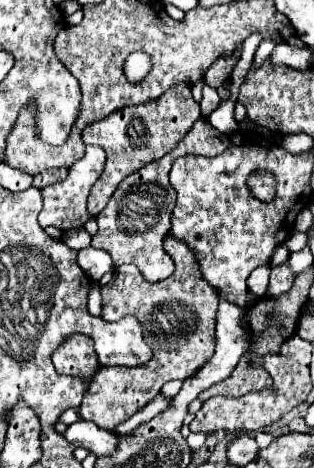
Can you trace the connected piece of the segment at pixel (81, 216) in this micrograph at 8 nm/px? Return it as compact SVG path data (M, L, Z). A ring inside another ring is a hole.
M86 145L86 155L74 167L68 169L68 177L64 181L60 181L60 183L54 183L54 185L42 189L44 207L42 207L40 215L38 215L40 227L50 227L52 225L52 227L58 227L62 231L84 227L84 223L90 219L90 215L86 213L86 199L90 195L92 185L102 175L104 163L106 163L104 149L98 149L98 145Z

